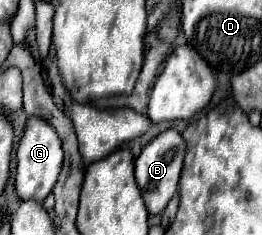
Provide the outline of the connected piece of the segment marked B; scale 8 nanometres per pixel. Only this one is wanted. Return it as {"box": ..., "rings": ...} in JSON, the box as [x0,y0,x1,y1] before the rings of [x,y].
{"box":[135,130,185,214],"rings":[[[165,130],[159,136],[155,136],[135,160],[135,180],[139,184],[149,214],[161,214],[169,204],[169,200],[175,196],[183,168],[183,156],[185,156],[185,142],[181,134],[177,130]]]}

